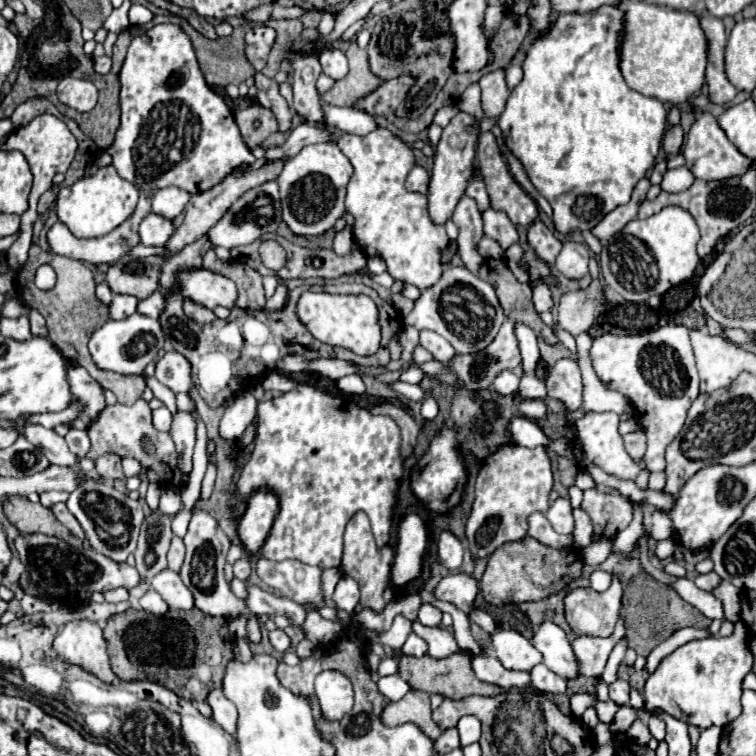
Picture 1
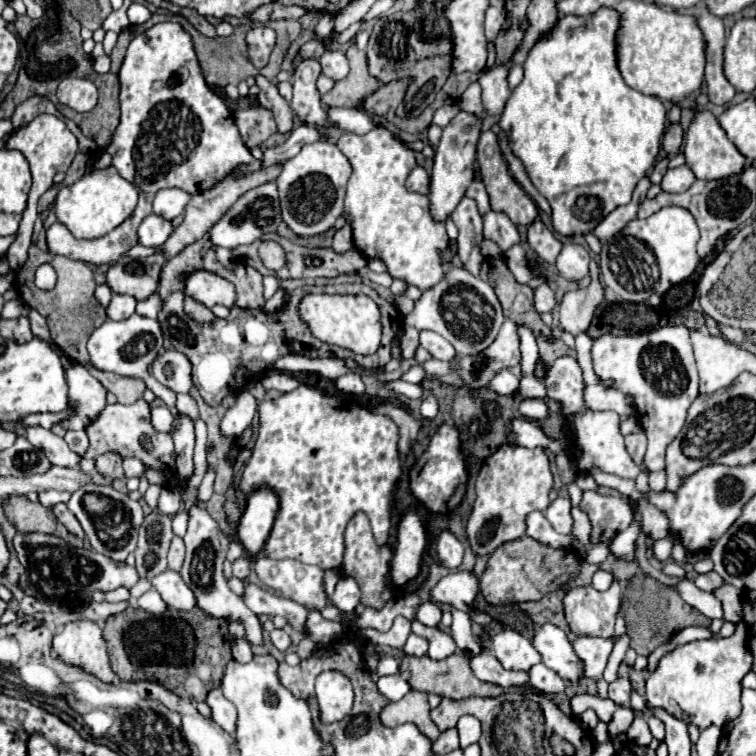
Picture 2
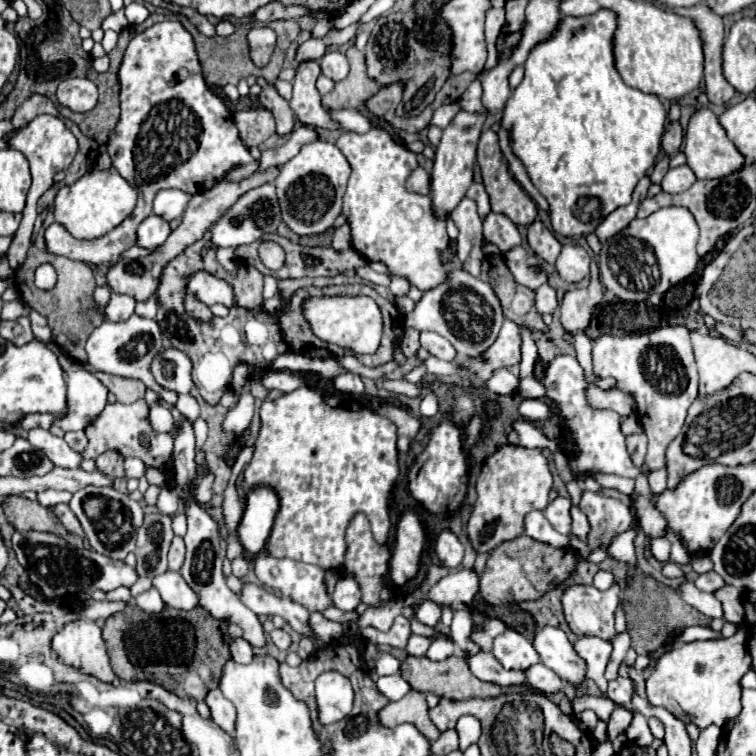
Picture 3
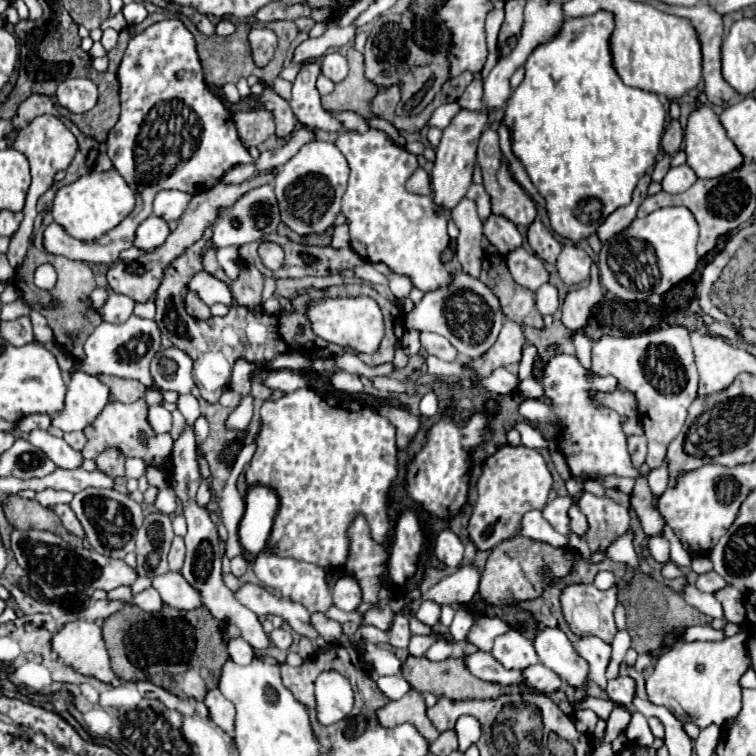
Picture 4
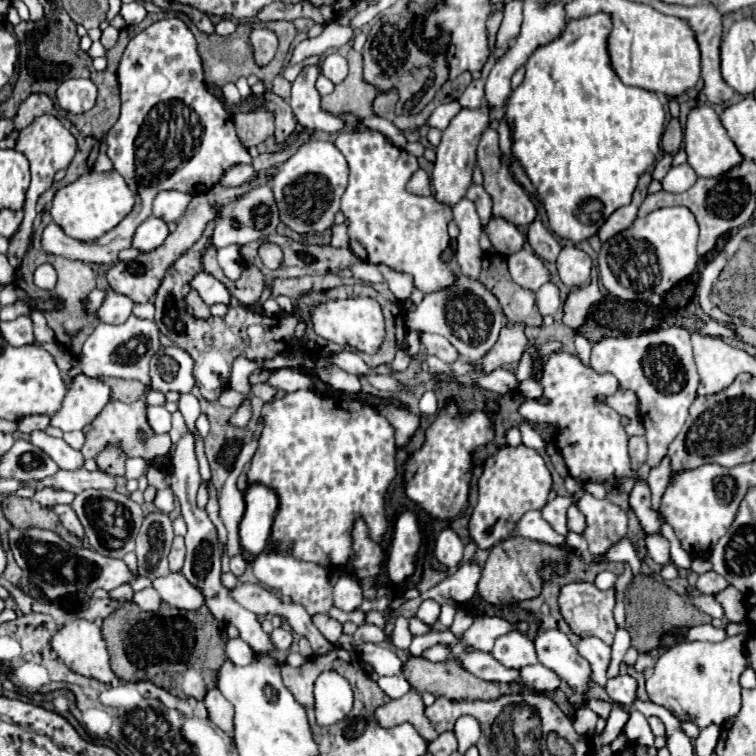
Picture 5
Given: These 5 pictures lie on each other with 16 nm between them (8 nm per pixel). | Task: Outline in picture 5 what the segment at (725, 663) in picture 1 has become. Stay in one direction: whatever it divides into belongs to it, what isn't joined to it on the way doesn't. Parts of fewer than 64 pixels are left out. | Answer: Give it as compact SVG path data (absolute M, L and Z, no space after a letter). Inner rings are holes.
M732 636L722 642L680 642L656 660L652 676L646 680L650 700L664 706L680 720L690 720L698 728L708 724L722 724L740 712L740 684L738 678L748 666L744 652L744 636Z

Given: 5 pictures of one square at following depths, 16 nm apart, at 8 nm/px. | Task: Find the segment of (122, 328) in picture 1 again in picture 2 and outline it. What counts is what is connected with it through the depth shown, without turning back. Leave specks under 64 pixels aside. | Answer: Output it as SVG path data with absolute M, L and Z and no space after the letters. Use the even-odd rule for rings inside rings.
M132 314L128 320L122 322L104 322L100 328L96 328L86 344L88 356L90 356L90 366L102 372L112 372L118 376L132 376L132 378L140 378L144 380L144 384L148 388L152 388L152 392L170 408L174 410L176 404L176 394L170 392L168 388L156 384L154 390L154 378L148 374L148 366L152 364L152 360L158 356L162 348L162 330L160 324L152 318L144 318L138 314Z

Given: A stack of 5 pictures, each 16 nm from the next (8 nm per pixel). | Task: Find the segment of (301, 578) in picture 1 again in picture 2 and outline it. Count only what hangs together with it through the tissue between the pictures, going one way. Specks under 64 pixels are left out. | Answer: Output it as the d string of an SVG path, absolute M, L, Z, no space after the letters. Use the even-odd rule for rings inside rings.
M262 552L256 558L256 574L266 586L274 586L282 596L304 604L308 610L324 610L330 598L324 592L324 570L298 560L274 560Z

